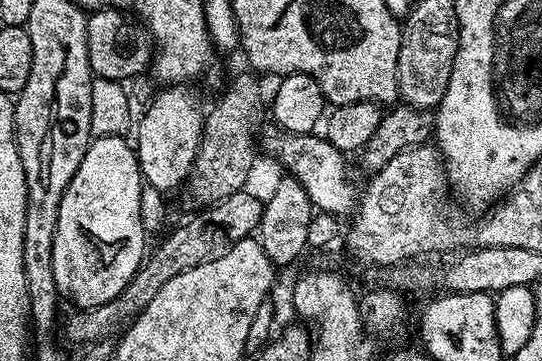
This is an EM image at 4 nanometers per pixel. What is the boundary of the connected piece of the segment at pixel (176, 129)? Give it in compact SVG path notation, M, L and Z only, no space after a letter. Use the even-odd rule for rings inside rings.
M165 86L149 104L145 117L135 124L135 151L141 167L141 178L146 184L164 194L186 183L193 171L195 154L199 150L201 131L205 129L206 113L189 86Z

